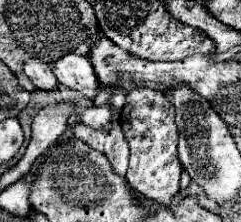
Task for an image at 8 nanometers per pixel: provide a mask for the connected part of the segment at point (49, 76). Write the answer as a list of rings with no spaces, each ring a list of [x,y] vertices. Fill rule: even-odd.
[[[27,60],[25,62],[25,70],[23,70],[29,80],[39,88],[39,90],[45,90],[45,92],[53,92],[59,88],[59,82],[53,74],[53,70],[49,70],[49,66],[41,60]]]

